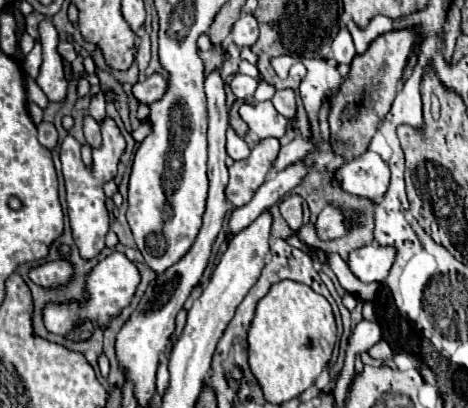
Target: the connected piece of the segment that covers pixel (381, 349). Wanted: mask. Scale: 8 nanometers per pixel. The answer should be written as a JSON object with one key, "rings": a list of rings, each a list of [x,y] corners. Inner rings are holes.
{"rings":[[[380,340],[372,348],[368,350],[368,354],[374,359],[387,360],[393,357],[393,351],[390,346],[384,341]]]}

